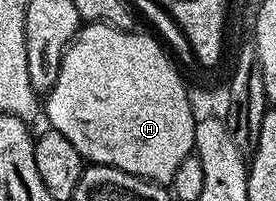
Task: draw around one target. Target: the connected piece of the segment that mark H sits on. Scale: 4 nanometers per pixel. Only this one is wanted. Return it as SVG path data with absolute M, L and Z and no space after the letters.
M87 23L80 28L63 52L57 83L53 83L45 97L47 121L51 124L48 126L65 135L79 156L92 165L108 165L144 181L170 183L177 167L192 156L196 119L189 107L188 86L183 85L174 63L167 58L168 50L149 34L135 32L98 23Z

